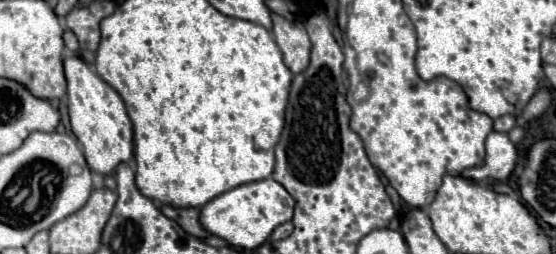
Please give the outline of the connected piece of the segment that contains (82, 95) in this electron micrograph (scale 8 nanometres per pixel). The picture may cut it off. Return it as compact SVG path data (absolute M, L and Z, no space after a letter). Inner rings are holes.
M66 56L62 64L68 82L68 114L70 114L72 132L82 144L82 152L88 166L102 176L112 174L112 170L120 162L132 160L132 150L134 150L132 122L126 114L124 102L118 96L118 92L110 84L106 84L98 74L94 74L82 58Z

